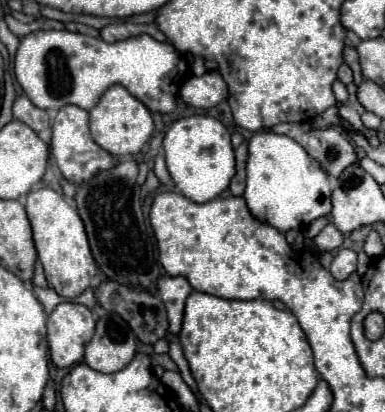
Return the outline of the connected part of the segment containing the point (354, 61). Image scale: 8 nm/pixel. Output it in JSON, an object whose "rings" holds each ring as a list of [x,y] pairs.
{"rings":[[[347,46],[345,48],[345,62],[351,66],[351,70],[353,70],[353,76],[355,76],[355,84],[359,84],[363,78],[361,78],[361,66],[359,66],[359,56],[357,56],[357,50],[355,48],[351,48],[351,46]]]}

